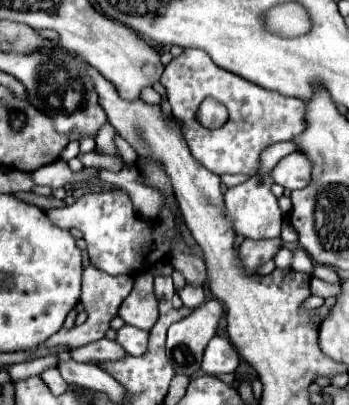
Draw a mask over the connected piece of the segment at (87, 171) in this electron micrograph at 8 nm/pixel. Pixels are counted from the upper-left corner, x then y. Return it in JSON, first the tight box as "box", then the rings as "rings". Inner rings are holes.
{"box":[32,160,96,188],"rings":[[[56,160],[52,164],[46,164],[38,170],[32,172],[32,178],[40,186],[50,186],[50,188],[62,188],[64,184],[82,184],[82,182],[92,182],[96,180],[96,168],[84,168],[82,172],[72,172],[66,162]]]}

